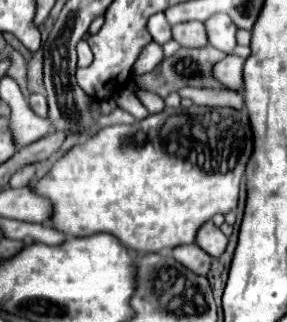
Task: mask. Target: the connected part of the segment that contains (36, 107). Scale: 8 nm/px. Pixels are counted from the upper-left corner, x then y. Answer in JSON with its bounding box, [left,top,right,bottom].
[30,95,48,117]

